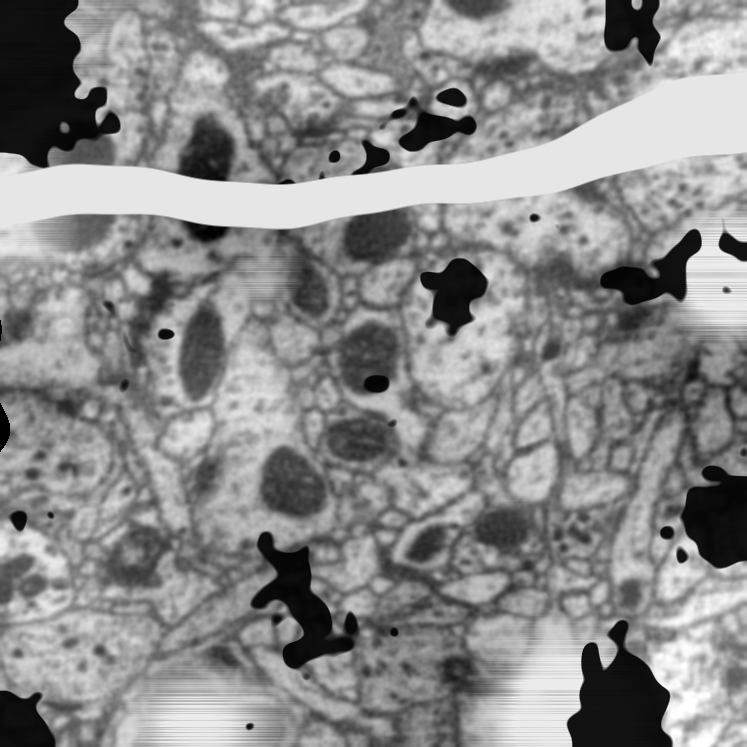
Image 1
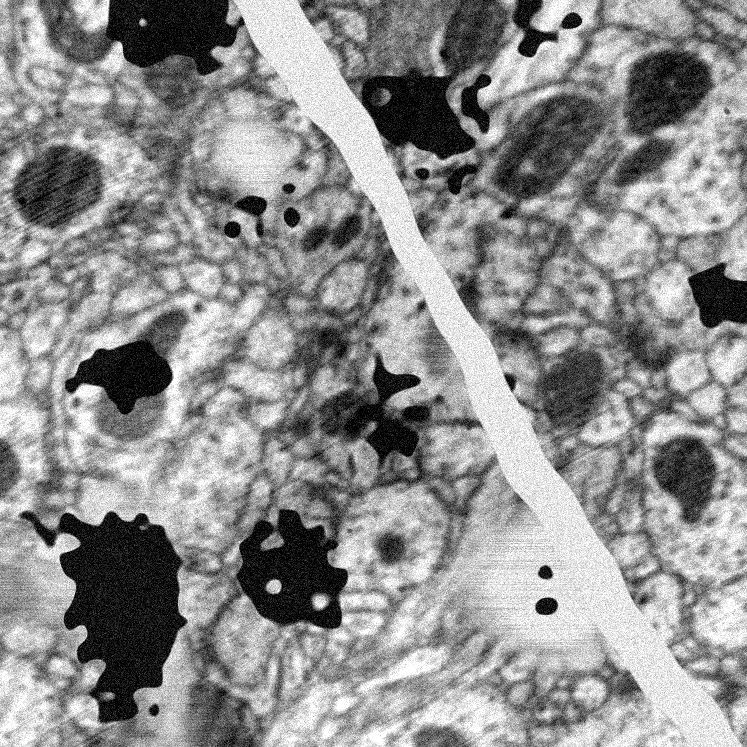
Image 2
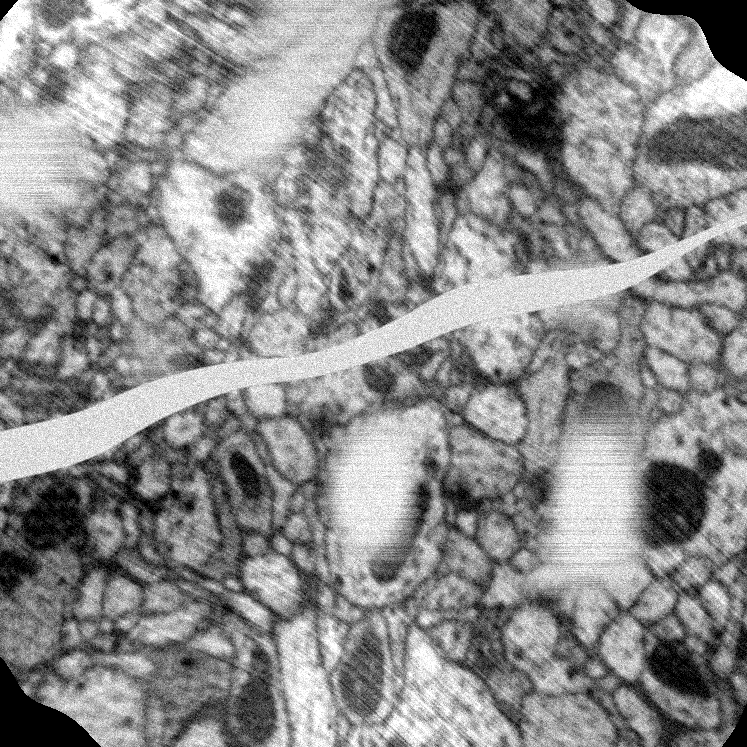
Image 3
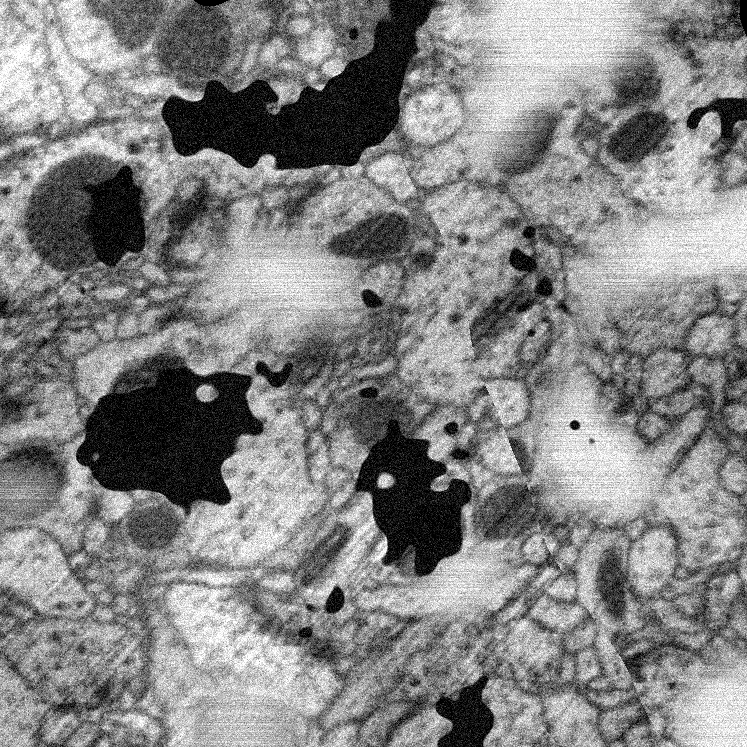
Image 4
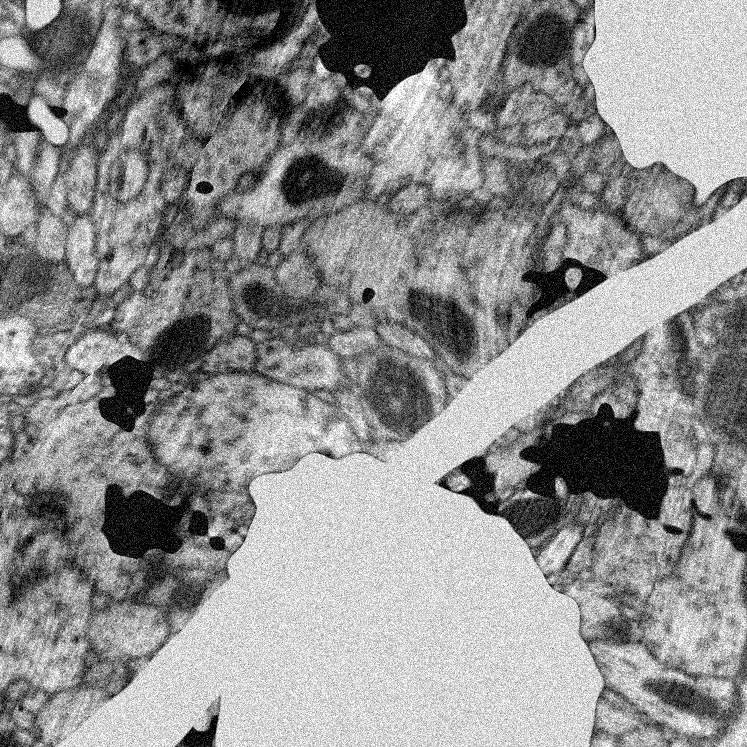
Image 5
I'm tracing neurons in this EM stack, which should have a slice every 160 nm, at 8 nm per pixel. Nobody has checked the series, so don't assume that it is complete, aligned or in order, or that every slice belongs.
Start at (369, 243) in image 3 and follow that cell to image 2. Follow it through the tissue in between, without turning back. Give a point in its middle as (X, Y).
(278, 459)

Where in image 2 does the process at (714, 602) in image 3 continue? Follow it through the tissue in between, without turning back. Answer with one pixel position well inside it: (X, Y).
(746, 447)

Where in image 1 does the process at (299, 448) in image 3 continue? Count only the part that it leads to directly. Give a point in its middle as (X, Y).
(382, 286)

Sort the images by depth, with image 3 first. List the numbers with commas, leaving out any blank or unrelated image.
3, 2, 4, 5, 1

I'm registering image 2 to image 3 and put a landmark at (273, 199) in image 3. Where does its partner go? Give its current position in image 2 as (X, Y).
(158, 439)

